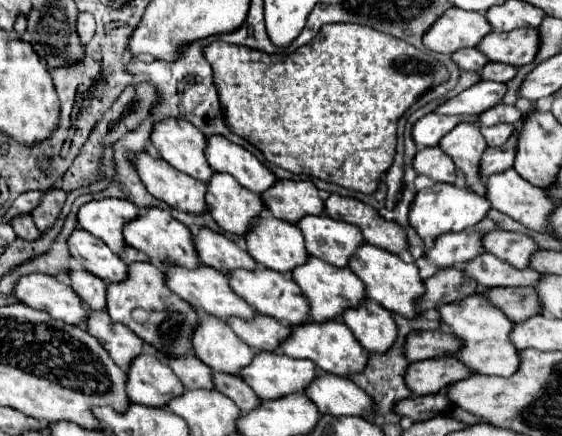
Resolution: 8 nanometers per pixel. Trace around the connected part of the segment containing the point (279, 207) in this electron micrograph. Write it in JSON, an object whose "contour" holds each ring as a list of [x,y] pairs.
{"contour":[[[276,181],[276,185],[266,191],[266,195],[262,193],[262,201],[276,219],[294,225],[306,215],[324,213],[320,193],[310,181]]]}

